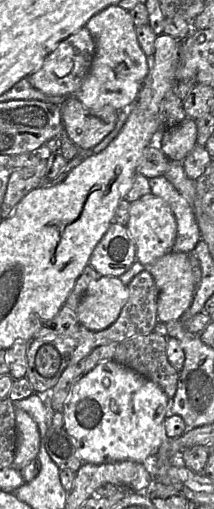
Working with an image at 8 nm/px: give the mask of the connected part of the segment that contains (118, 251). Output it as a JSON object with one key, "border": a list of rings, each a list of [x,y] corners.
{"border":[[[112,222],[94,248],[89,265],[102,276],[119,277],[136,261],[136,246],[127,227]]]}

